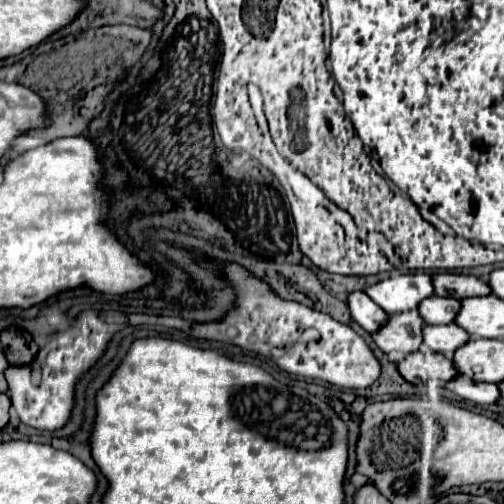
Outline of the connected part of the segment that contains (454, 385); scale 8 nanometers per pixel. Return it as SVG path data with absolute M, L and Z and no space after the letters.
M458 376L446 384L454 394L462 396L464 400L470 400L474 404L494 404L500 398L498 384L486 384L486 382L474 382L466 376Z

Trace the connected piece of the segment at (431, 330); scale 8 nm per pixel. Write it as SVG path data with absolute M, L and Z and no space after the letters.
M446 324L446 326L426 326L426 338L424 344L440 354L446 354L452 358L452 354L464 346L470 340L470 334L460 328L458 324Z

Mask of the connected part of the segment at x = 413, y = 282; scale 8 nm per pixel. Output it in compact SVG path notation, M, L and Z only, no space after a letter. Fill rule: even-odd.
M426 272L400 274L370 286L366 294L388 314L398 314L416 310L424 298L434 296L434 284L432 276Z

